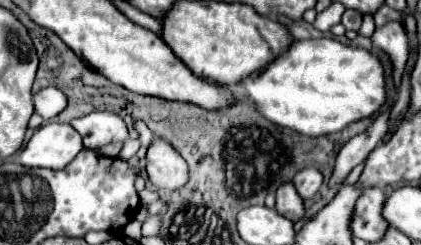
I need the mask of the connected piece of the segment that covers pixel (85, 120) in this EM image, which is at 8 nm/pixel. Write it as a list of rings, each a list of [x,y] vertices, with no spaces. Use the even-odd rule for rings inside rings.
[[[93,111],[71,123],[83,137],[87,149],[101,149],[109,143],[123,143],[127,139],[127,127],[123,119],[109,111]]]

